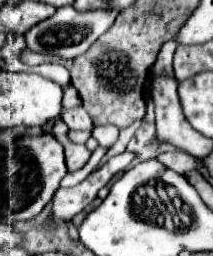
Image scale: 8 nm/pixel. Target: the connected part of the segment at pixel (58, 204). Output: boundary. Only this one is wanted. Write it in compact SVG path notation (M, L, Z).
M124 151L112 157L110 163L106 163L102 169L90 173L80 185L70 189L60 187L52 199L52 217L60 221L70 221L76 213L80 213L86 205L90 205L96 199L96 193L100 191L100 187L104 187L116 173L124 171L134 157L136 153Z

